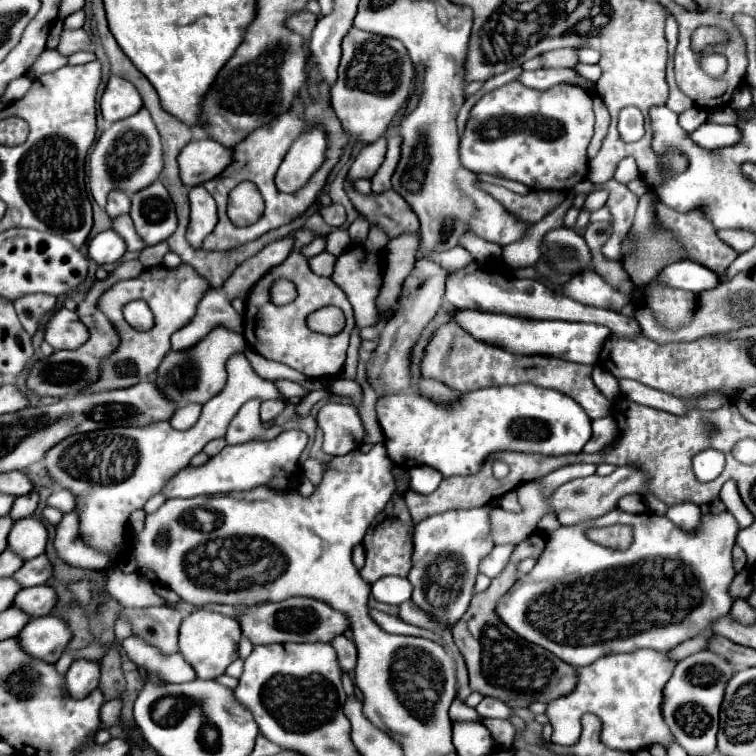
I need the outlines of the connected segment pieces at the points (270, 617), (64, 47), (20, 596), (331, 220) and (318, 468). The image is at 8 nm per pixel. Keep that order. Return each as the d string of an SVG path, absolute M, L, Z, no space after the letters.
M290 597L278 603L260 603L254 607L236 607L242 635L254 645L268 643L330 643L332 637L342 635L348 629L348 619L342 613L336 613L322 601L310 597Z
M74 29L74 31L62 31L60 43L58 43L58 53L60 55L72 55L78 51L90 51L90 37L86 35L84 29Z
M40 585L40 587L28 587L28 589L20 589L16 593L14 599L14 607L24 611L30 617L42 617L48 615L50 609L56 603L56 593L52 587L48 585Z
M328 205L328 207L320 207L318 211L324 217L324 221L332 227L343 225L347 218L346 211L344 211L342 205Z
M308 459L308 461L302 463L302 471L314 485L318 485L318 481L322 477L322 471L324 471L324 463L320 463L316 459Z

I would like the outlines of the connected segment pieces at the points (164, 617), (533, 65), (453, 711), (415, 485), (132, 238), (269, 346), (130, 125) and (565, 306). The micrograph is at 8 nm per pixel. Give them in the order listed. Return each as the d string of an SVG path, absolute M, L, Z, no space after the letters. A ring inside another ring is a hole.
M122 607L118 619L128 619L132 635L140 637L152 647L158 647L164 655L178 653L178 627L182 613L170 607Z
M560 49L560 51L548 51L548 53L542 53L530 61L526 61L522 65L524 71L528 69L542 69L542 67L554 67L554 69L564 69L564 67L574 67L578 63L576 55L572 59L570 53L576 53L576 49Z
M458 697L452 701L452 705L450 705L450 719L452 721L472 721L472 719L480 719L480 715L472 709L472 707L468 707L464 701L460 701Z
M412 467L410 469L410 489L422 495L432 493L442 481L442 475L432 467Z
M120 215L120 217L112 217L112 229L126 241L128 251L140 251L144 245L132 225L132 219L128 215Z
M298 229L298 231L294 231L294 237L296 237L296 249L290 253L288 261L284 261L276 269L270 269L268 275L264 275L252 287L252 293L248 293L248 299L246 299L248 305L244 311L244 337L250 343L250 347L256 353L260 353L262 357L276 361L276 363L284 363L284 365L304 373L306 377L312 377L312 379L336 377L342 371L342 363L346 359L346 349L348 349L348 341L350 341L350 331L354 329L352 305L348 303L342 289L332 279L312 273L308 267L308 259L304 259L300 255L300 247L308 245L314 239L314 235L310 231ZM272 279L290 279L296 285L296 293L298 293L296 299L286 305L274 305L270 301ZM324 305L336 305L344 311L346 327L342 329L342 333L330 337L330 335L322 335L322 333L308 329L306 317Z
M140 109L136 115L122 119L120 123L112 123L112 127L106 129L98 143L94 145L90 153L90 193L100 207L106 207L106 199L112 189L136 193L136 189L144 189L144 185L156 181L160 169L162 169L160 135L148 109Z
M470 263L464 269L458 269L446 277L446 293L444 301L452 303L454 307L462 309L480 309L488 313L508 313L508 315L520 315L535 320L562 320L562 321L590 321L606 325L614 335L618 337L636 337L642 329L634 317L622 315L606 309L592 309L586 305L580 305L576 301L568 301L564 297L558 297L556 293L550 293L550 289L538 281L518 281L510 279L498 273L486 273L482 271L480 263Z

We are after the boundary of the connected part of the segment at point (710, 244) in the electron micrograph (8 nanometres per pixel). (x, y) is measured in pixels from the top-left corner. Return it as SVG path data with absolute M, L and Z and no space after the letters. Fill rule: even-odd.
M660 203L658 217L676 233L676 237L682 239L688 249L688 259L714 269L718 277L722 277L726 267L738 257L734 249L716 237L716 229L708 219L704 219L702 213L676 213L674 209L668 209L664 203Z

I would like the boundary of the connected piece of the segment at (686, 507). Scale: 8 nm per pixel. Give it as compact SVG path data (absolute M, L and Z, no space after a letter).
M682 501L676 505L670 505L666 511L666 517L682 527L684 531L692 531L700 525L700 507L692 501Z

